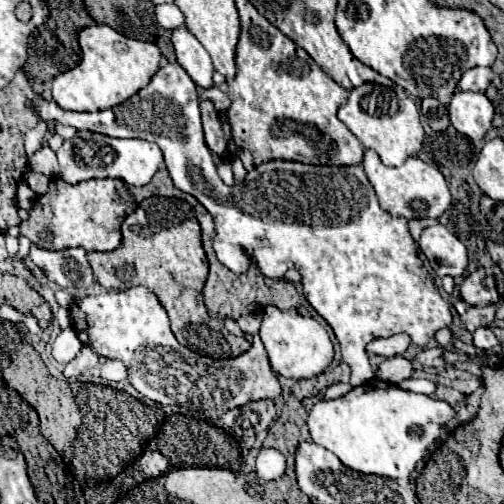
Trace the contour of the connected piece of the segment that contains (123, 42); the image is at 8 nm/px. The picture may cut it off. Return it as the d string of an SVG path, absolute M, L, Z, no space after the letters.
M108 25L82 29L78 43L82 61L74 69L56 75L52 81L52 97L66 111L102 111L124 103L150 83L162 57L156 43L124 37Z

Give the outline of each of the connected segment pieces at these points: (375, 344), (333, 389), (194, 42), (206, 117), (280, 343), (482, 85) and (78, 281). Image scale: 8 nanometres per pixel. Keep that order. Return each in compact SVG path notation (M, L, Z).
M400 333L400 335L392 335L392 337L386 337L386 339L374 339L366 345L366 351L368 353L374 353L374 355L382 355L382 357L396 357L396 355L402 355L410 345L410 339L408 335Z
M336 383L336 385L330 385L330 387L326 389L326 393L324 393L322 399L336 399L336 397L342 397L342 395L346 395L350 389L352 389L352 387L350 387L348 383Z
M186 25L172 31L172 43L176 61L188 71L188 75L194 79L194 83L200 89L210 89L212 83L212 61L208 51L200 45L200 41L186 29Z
M204 99L200 103L202 109L202 127L204 135L206 135L206 145L210 147L212 153L216 153L218 157L228 157L228 143L226 143L226 135L222 129L222 121L220 121L220 113L214 109L212 101Z
M266 307L262 313L260 337L268 351L272 369L282 377L312 379L320 375L334 357L328 331L316 319L302 317L298 311L280 311L276 307Z
M474 67L468 69L460 79L462 91L486 91L492 83L492 69L490 67Z
M32 245L30 259L36 267L44 271L44 275L64 287L64 289L90 289L94 285L94 275L90 263L86 259L86 251L82 247L64 249L64 251L46 251Z

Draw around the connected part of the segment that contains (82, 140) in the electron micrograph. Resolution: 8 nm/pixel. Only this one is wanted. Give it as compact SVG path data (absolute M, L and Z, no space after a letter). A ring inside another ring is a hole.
M76 131L72 139L62 143L62 147L56 151L56 157L60 165L58 175L70 185L76 185L88 179L112 177L112 179L122 179L128 185L142 187L152 181L154 173L164 163L162 151L156 143L142 141L142 139L116 139L116 137L108 137L108 135L100 135L92 131Z

